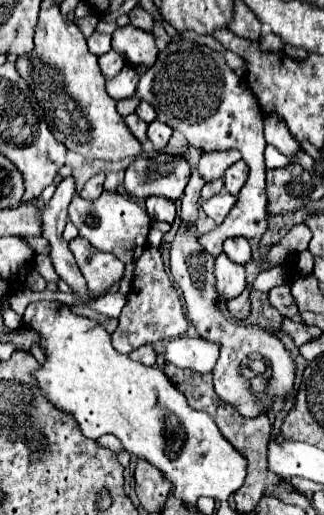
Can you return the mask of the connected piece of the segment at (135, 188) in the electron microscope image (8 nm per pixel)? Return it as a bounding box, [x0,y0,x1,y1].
[123,155,191,201]

